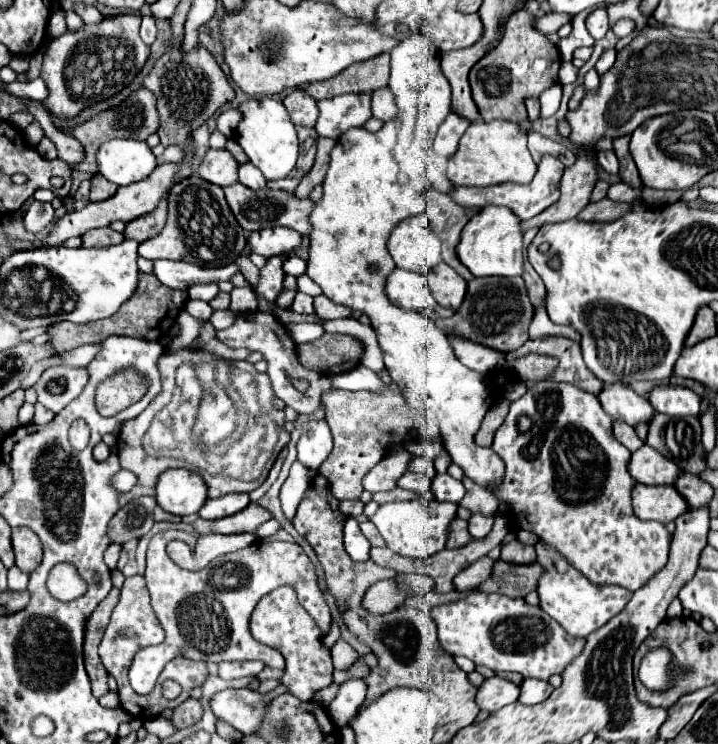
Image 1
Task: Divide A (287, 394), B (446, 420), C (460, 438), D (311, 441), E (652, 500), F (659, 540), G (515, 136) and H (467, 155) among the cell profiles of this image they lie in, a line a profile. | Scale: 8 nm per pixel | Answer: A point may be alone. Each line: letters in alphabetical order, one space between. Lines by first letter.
A
B C
D
E
F
G H

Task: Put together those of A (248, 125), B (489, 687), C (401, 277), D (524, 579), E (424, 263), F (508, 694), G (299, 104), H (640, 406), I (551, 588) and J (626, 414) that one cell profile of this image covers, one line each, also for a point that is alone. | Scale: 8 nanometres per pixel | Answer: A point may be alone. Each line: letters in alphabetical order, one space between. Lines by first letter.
A
B F
C
D
E
G
H J
I

